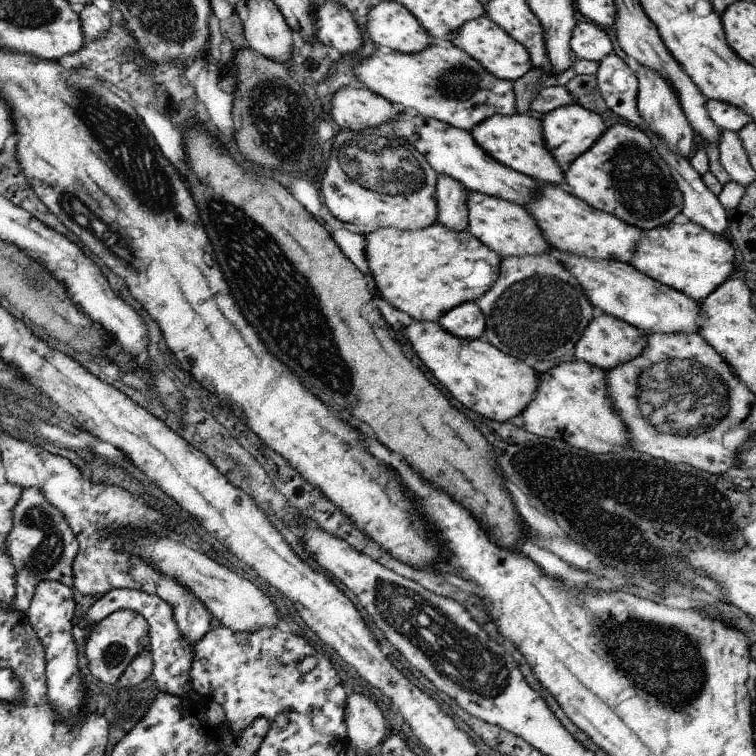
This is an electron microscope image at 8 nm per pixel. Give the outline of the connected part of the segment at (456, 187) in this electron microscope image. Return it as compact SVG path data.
M438 174L436 187L436 204L438 204L438 222L450 230L462 232L469 230L468 204L466 196L468 190L458 180Z

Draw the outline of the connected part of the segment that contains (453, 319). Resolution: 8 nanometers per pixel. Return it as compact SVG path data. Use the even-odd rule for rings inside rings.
M464 302L448 310L437 323L450 334L466 340L482 339L486 330L484 314L475 302Z

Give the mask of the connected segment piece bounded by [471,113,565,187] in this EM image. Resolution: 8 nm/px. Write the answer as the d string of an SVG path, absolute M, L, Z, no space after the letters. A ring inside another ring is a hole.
M516 113L512 116L494 115L484 122L474 126L471 134L478 146L496 162L504 164L512 170L526 174L530 178L542 183L555 184L565 187L565 169L554 160L554 156L548 152L542 136L542 122L527 114Z

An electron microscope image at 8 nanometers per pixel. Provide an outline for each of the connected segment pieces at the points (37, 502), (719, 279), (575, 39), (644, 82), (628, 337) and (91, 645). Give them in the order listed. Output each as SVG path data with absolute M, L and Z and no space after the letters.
M34 486L22 492L22 498L14 508L13 522L13 531L6 539L6 554L17 570L17 590L13 600L15 610L26 613L32 606L38 584L44 580L54 580L73 587L76 583L73 563L76 562L80 542L66 516L62 516L62 512L46 500L42 490Z
M672 221L642 231L630 265L646 276L701 301L710 296L715 288L722 286L727 278L738 273L738 263L736 250L727 236L711 234L694 222L677 224Z
M590 22L576 23L571 34L570 48L578 59L588 59L597 63L614 52L608 34L597 24Z
M639 64L636 71L638 79L638 112L642 116L642 120L646 122L648 130L652 130L654 134L658 134L658 138L676 154L680 156L690 157L692 148L694 148L694 130L690 126L682 106L680 106L680 100L678 100L678 94L674 92L674 88L670 86L670 82L666 78L662 78L658 72L646 68Z
M598 313L576 343L575 356L576 359L587 362L590 366L604 371L612 370L620 364L626 364L634 358L638 358L642 354L642 350L646 348L646 336L648 333L623 320L606 313Z
M122 609L106 616L98 624L87 628L84 652L88 658L88 667L94 677L106 684L117 684L134 658L150 644L150 626L141 613Z

